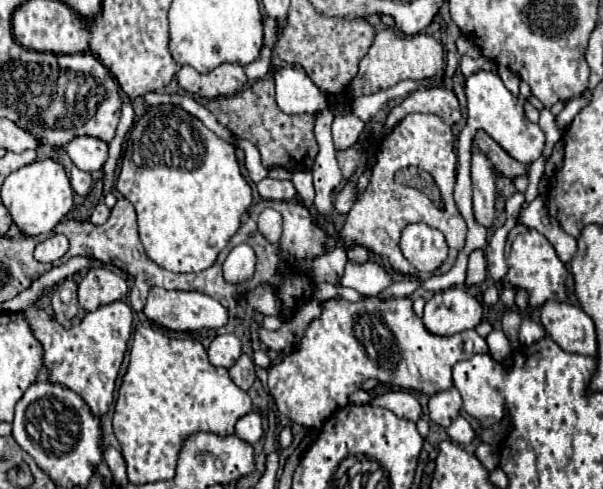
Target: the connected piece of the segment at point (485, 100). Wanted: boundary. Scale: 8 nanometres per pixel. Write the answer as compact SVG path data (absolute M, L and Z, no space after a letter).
M477 71L473 75L469 75L465 79L465 97L467 97L467 125L459 135L457 141L457 157L459 157L459 169L457 169L457 185L455 185L455 203L469 227L467 233L467 243L465 249L461 251L461 255L457 257L457 263L451 267L451 271L443 273L443 275L433 275L427 281L404 280L394 283L387 289L381 291L376 298L380 300L389 300L392 298L400 298L411 295L420 286L427 291L443 291L449 289L453 285L463 285L465 281L465 273L467 273L467 257L471 251L475 249L483 249L487 245L487 229L481 227L475 217L473 217L473 209L471 209L471 153L469 153L469 145L471 145L471 137L475 135L477 129L483 129L487 135L495 137L495 141L517 161L531 165L533 161L537 161L541 157L543 151L543 143L545 143L545 135L541 131L541 127L537 123L531 123L525 117L523 111L523 101L519 101L515 95L511 95L511 91L503 85L501 77L493 71Z

